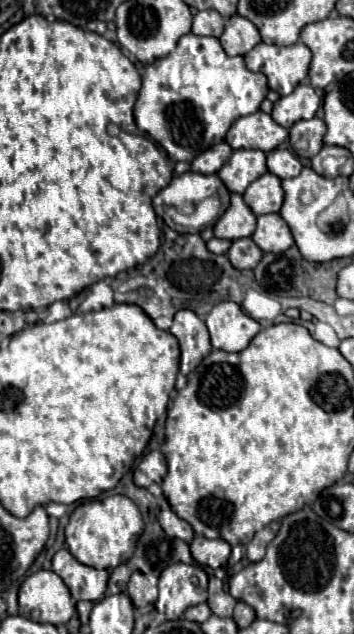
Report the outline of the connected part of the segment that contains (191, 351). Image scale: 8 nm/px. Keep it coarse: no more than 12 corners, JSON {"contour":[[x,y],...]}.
{"contour":[[193,311],[175,313],[169,331],[179,339],[181,373],[211,351],[205,321]]}

